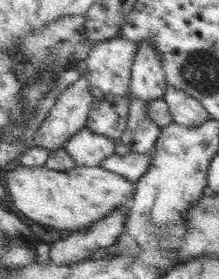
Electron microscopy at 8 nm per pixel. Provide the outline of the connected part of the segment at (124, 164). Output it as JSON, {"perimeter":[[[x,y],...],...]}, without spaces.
{"perimeter":[[[130,151],[125,155],[112,155],[108,157],[101,166],[113,173],[125,177],[133,185],[137,184],[143,175],[148,173],[154,162],[154,154],[143,155]]]}

